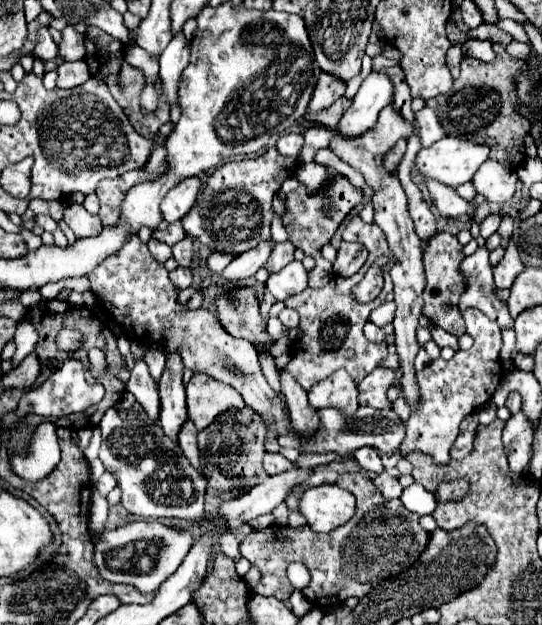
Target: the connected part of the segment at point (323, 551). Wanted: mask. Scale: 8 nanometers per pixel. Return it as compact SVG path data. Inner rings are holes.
M362 474L340 476L336 484L356 496L356 514L348 524L336 528L328 536L316 534L308 526L268 526L252 530L242 540L240 554L262 572L262 580L254 590L256 594L274 596L286 602L294 590L286 576L288 564L302 562L312 576L310 584L302 588L302 594L318 608L336 608L342 606L340 602L348 596L362 598L376 586L376 582L404 572L424 552L430 534L420 528L418 514L408 512L400 500L384 500L372 480Z

